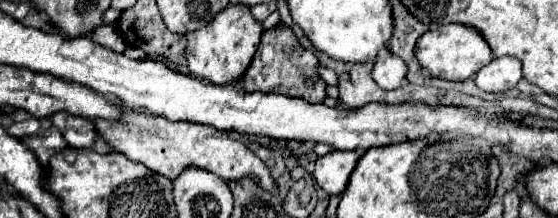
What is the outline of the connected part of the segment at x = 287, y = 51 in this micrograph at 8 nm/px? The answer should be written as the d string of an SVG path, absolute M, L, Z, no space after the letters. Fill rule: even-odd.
M278 24L262 34L260 46L254 54L254 60L250 62L248 70L242 74L242 78L234 80L234 86L244 92L274 92L294 98L304 98L306 102L322 102L326 98L326 82L316 74L318 58L300 46L296 34L290 26Z

